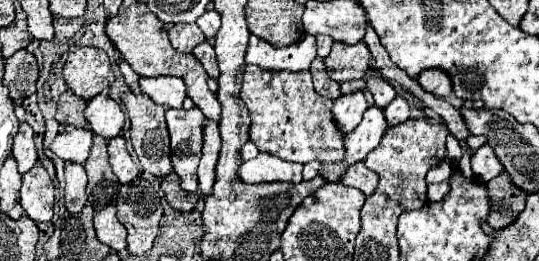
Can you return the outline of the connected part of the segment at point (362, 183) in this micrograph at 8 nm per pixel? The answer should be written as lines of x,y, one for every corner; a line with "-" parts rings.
355,162
355,164
347,166
345,174
341,176
341,184
345,184
345,186
355,186
355,188
359,188
363,194
367,194
367,196
375,190
377,180
379,180
379,178
377,178
363,162

